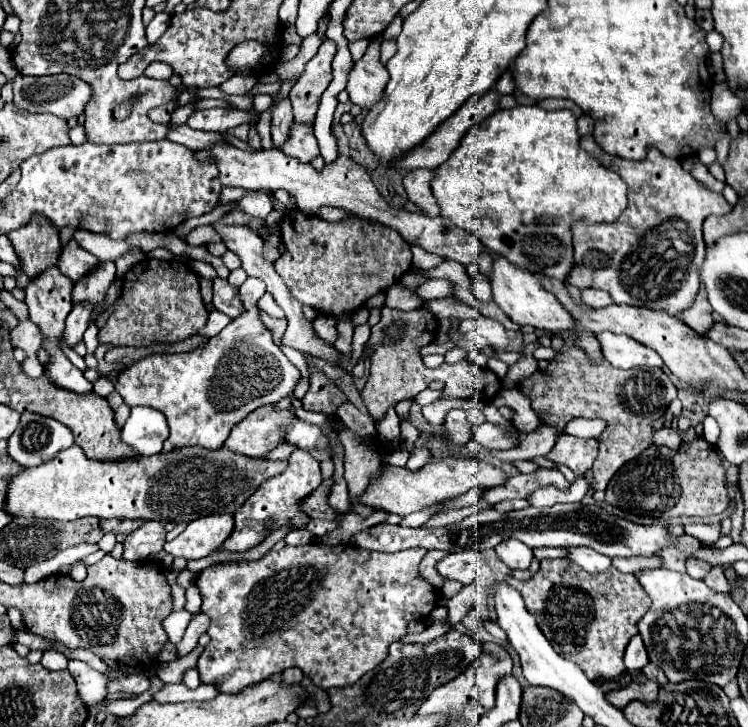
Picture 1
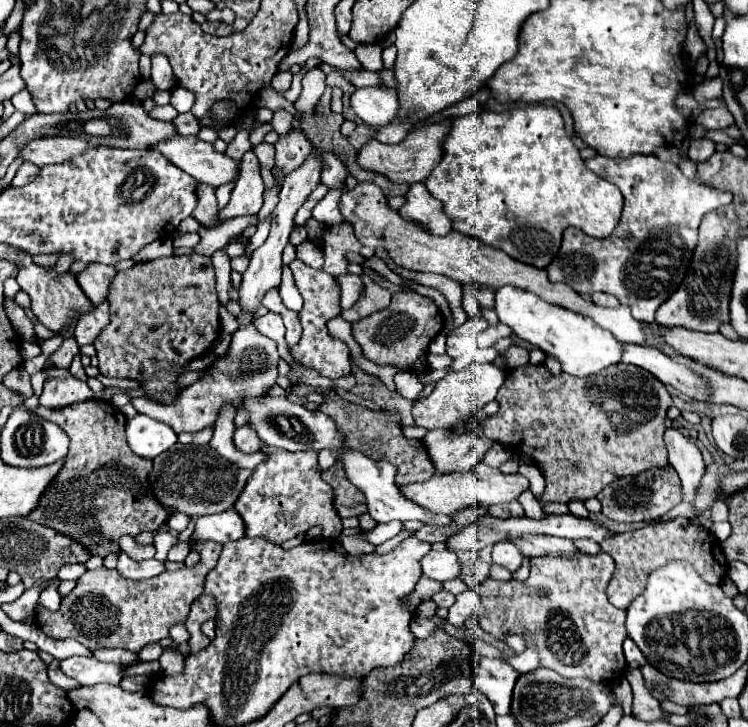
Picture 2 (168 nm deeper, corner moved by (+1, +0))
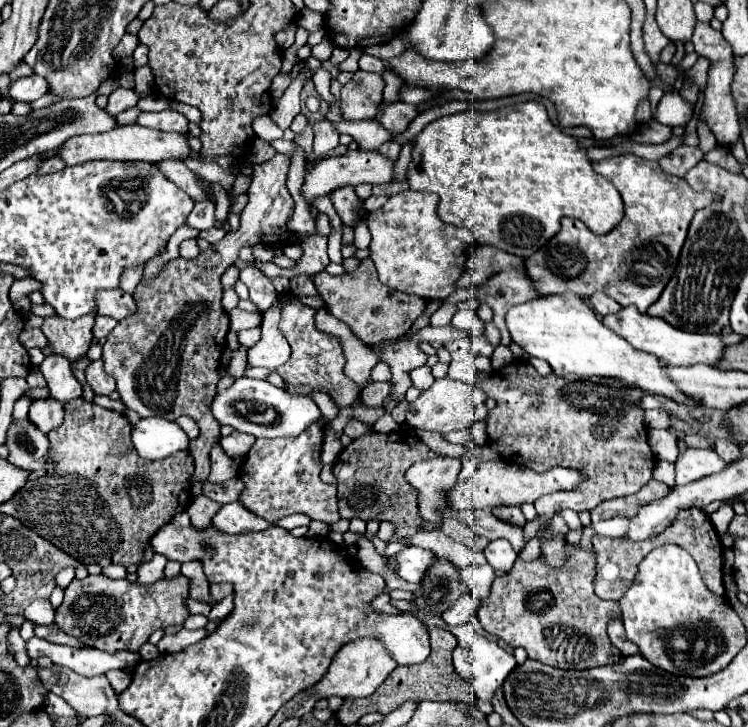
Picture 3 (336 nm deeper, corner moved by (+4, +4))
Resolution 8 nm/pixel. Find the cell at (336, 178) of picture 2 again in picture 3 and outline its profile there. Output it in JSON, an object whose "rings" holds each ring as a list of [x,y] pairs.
{"rings":[[[351,185],[339,187],[339,189],[331,191],[331,193],[329,193],[329,199],[333,201],[333,207],[335,207],[335,211],[339,213],[341,221],[347,223],[347,225],[351,225],[351,227],[355,225],[355,219],[365,213],[365,211],[361,209],[361,203],[363,203],[363,201],[355,195],[355,191],[353,191]]]}

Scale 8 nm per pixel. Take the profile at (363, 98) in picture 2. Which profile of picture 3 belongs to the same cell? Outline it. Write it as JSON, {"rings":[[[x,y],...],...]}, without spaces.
{"rings":[[[379,101],[377,103],[377,115],[375,121],[379,121],[385,129],[393,131],[393,133],[403,133],[407,129],[407,125],[417,117],[417,107],[411,103],[403,103],[403,101]]]}

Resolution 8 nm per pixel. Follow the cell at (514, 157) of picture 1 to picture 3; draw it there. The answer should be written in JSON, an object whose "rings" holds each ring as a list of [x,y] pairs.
{"rings":[[[539,101],[495,111],[469,109],[431,121],[415,139],[407,181],[415,191],[439,195],[439,217],[445,223],[469,229],[479,245],[491,245],[521,259],[529,259],[561,229],[561,217],[581,219],[595,235],[609,233],[623,219],[619,191],[591,167],[591,161],[573,137],[553,127],[545,105]]]}

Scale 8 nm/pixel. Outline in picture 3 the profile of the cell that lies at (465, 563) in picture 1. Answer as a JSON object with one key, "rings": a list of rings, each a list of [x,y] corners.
{"rings":[[[407,547],[397,555],[399,563],[399,577],[407,583],[419,583],[435,563],[435,555],[429,549],[421,547]]]}

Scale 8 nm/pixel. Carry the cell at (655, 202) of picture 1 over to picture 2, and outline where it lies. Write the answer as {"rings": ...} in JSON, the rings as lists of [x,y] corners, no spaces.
{"rings":[[[596,155],[586,161],[586,167],[622,191],[626,201],[622,219],[606,239],[596,239],[576,227],[568,227],[558,255],[546,269],[548,279],[566,283],[578,293],[610,293],[632,309],[634,319],[654,323],[656,309],[682,283],[698,241],[702,217],[732,203],[732,195],[686,179],[676,163],[658,161],[654,155],[634,155],[628,159]]]}

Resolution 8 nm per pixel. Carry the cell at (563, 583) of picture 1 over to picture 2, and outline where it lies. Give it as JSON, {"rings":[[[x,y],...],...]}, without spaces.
{"rings":[[[600,551],[596,555],[582,553],[582,555],[578,555],[578,559],[558,559],[558,557],[550,557],[550,555],[546,555],[546,557],[532,557],[530,559],[530,577],[526,581],[516,581],[516,579],[512,579],[512,581],[492,581],[492,579],[486,579],[478,587],[478,595],[482,599],[482,605],[480,605],[480,609],[478,609],[476,615],[480,619],[482,629],[486,633],[490,633],[498,641],[504,641],[508,635],[520,635],[522,631],[526,631],[534,639],[534,645],[538,647],[538,657],[542,659],[542,665],[544,667],[548,667],[548,669],[552,669],[552,671],[556,671],[556,673],[560,673],[564,677],[590,677],[594,681],[610,681],[612,683],[612,681],[620,679],[624,675],[624,671],[626,671],[626,659],[624,659],[624,653],[622,653],[622,641],[628,635],[626,633],[626,627],[624,627],[626,611],[616,609],[608,601],[608,597],[606,597],[606,585],[608,585],[612,573],[614,573],[614,559],[608,553],[604,553],[604,551]]]}

